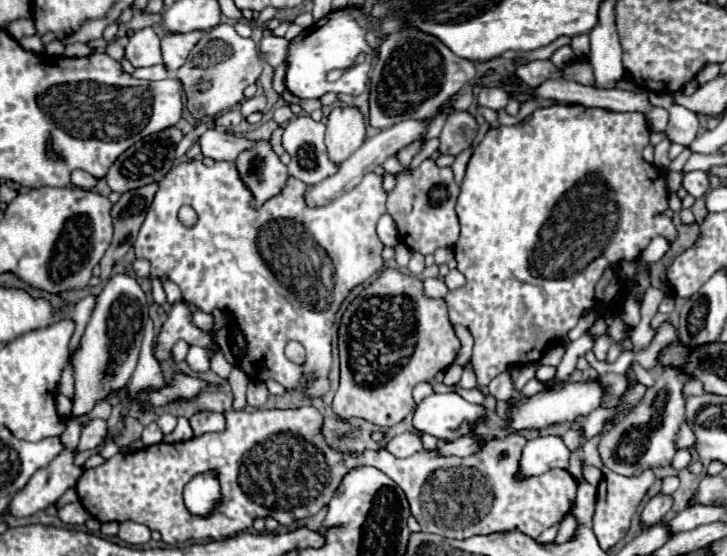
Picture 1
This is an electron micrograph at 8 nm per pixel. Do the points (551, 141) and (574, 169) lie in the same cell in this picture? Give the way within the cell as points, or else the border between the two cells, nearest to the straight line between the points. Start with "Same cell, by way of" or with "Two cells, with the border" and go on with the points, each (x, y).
Same cell, by way of (567, 154)

